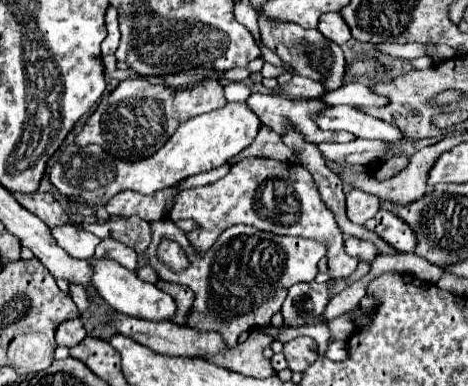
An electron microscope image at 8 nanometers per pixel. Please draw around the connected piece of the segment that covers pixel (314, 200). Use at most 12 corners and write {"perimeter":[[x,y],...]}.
{"perimeter":[[246,158],[218,182],[180,192],[198,254],[226,228],[330,242],[332,278],[350,276],[334,214],[310,172]]}

